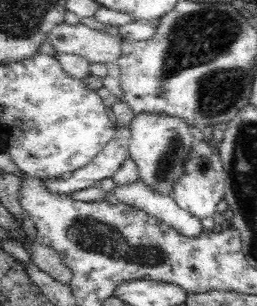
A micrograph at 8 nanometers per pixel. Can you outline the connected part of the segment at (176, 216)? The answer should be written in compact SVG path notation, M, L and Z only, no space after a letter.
M141 180L112 189L120 202L142 209L145 213L175 228L183 237L199 237L205 230L201 220L177 205L173 196L157 193Z

